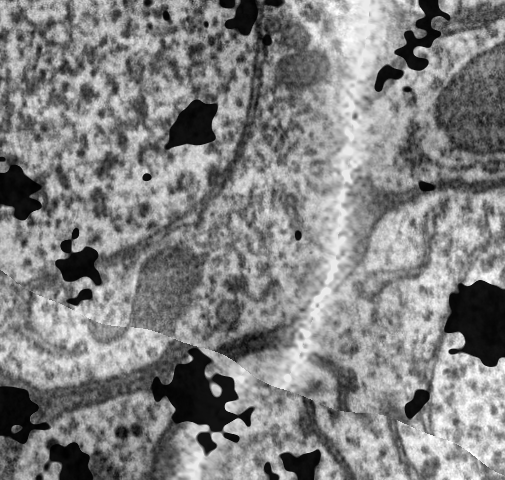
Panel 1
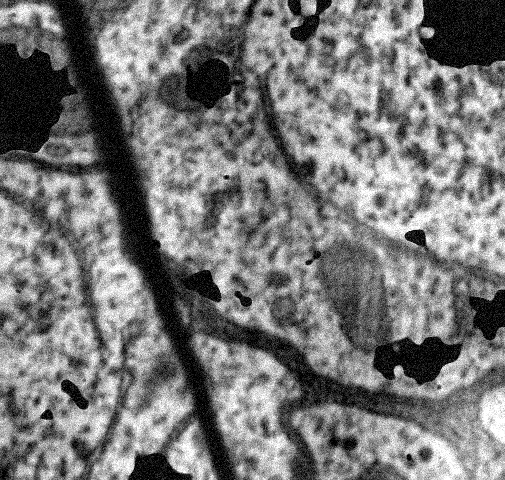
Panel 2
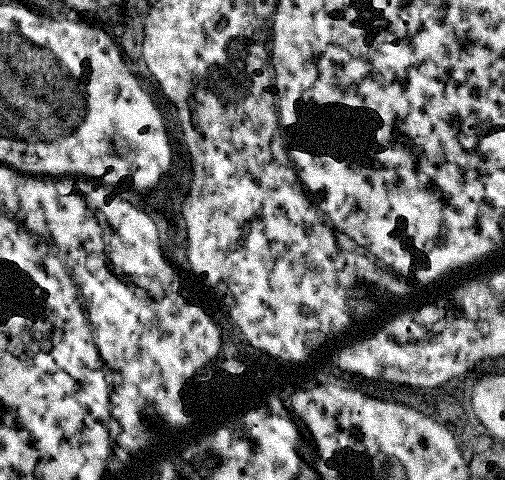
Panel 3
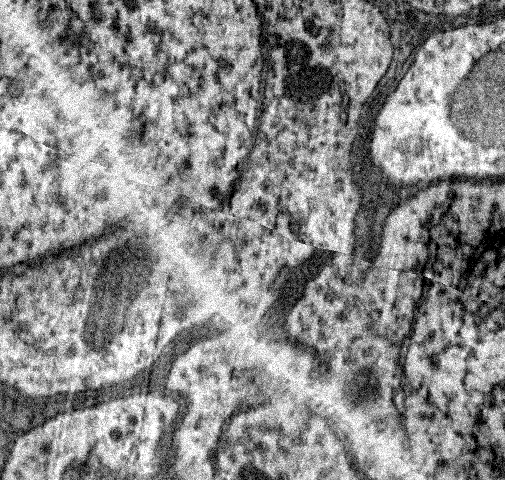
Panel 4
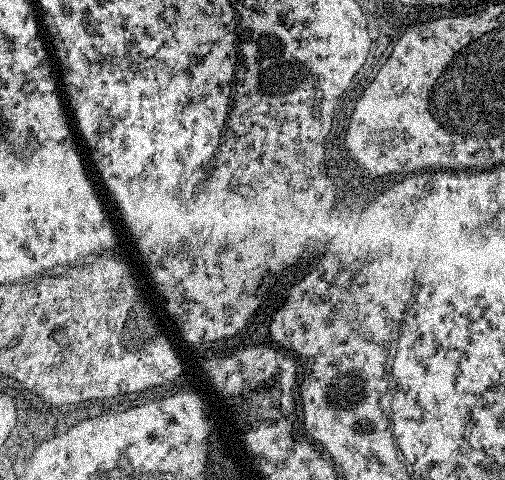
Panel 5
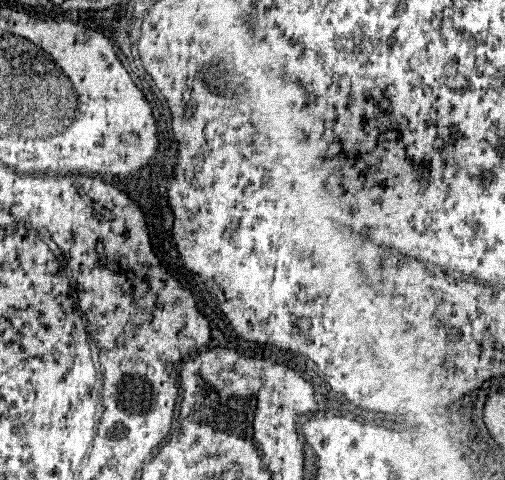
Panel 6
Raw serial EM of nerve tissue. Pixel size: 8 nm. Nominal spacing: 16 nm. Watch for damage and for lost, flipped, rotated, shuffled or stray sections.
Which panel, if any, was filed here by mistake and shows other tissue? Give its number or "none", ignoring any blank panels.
none

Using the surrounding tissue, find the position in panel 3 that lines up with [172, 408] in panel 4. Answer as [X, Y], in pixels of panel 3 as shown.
[295, 400]

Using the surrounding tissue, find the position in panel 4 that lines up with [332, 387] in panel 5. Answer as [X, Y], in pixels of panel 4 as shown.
[348, 383]

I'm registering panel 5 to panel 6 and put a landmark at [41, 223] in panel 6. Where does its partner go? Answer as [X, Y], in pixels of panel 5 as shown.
[468, 221]

